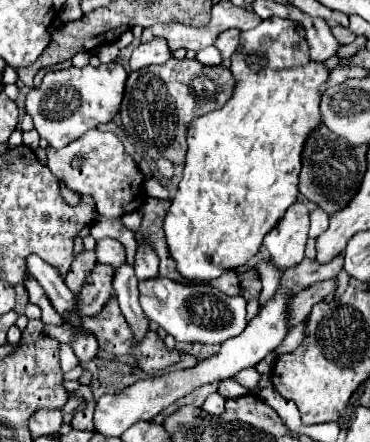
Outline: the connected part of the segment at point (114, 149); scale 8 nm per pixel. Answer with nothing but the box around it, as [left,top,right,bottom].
[48,130,146,218]

